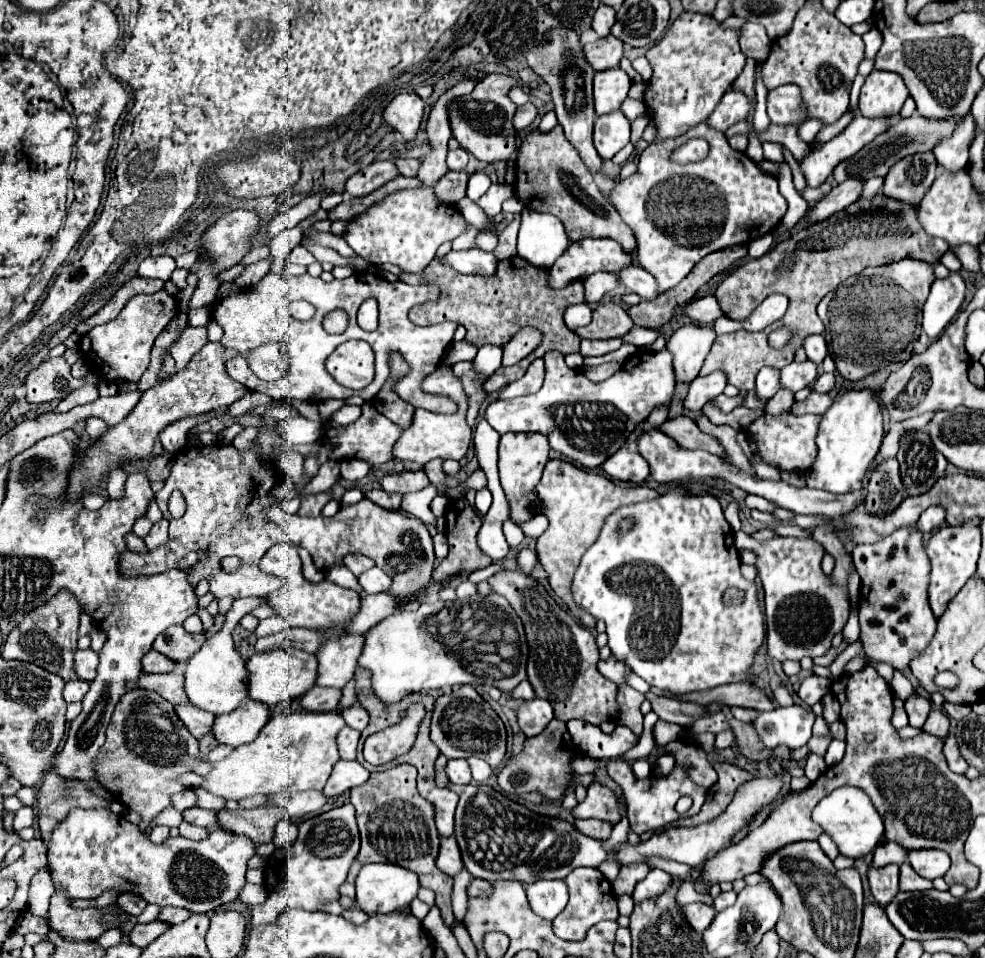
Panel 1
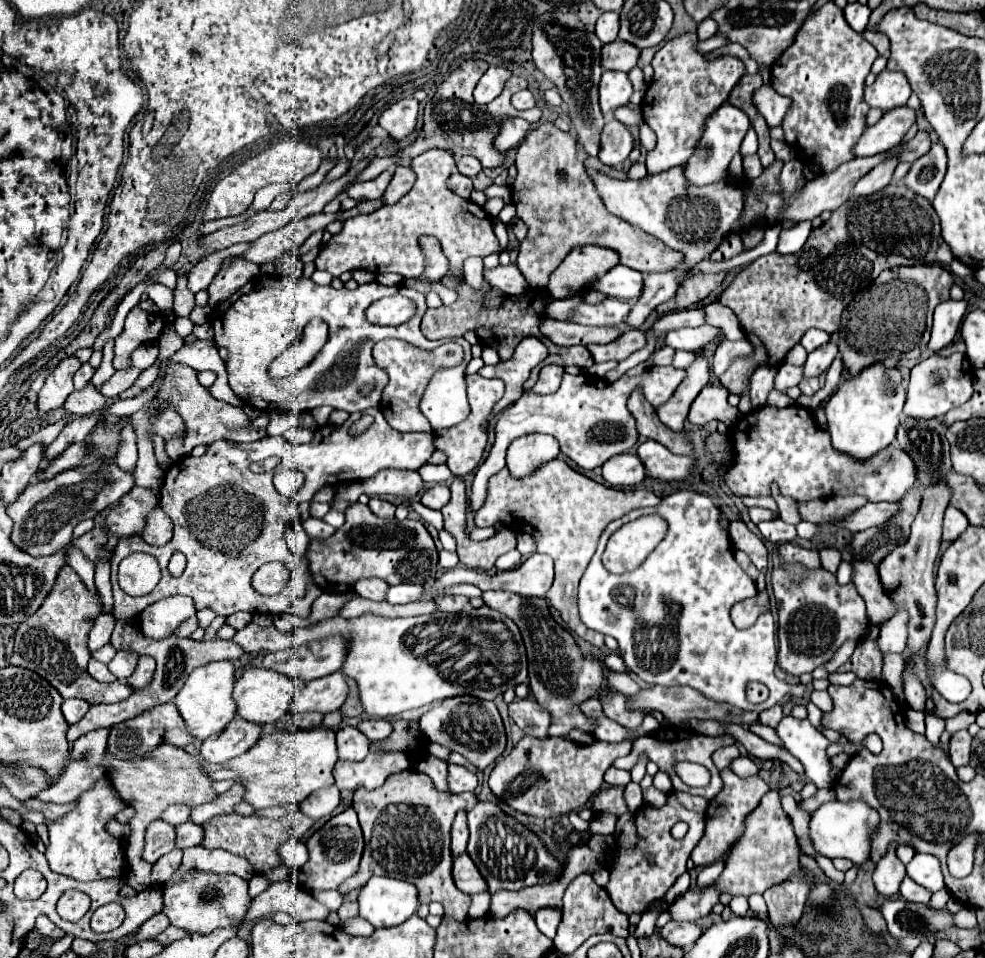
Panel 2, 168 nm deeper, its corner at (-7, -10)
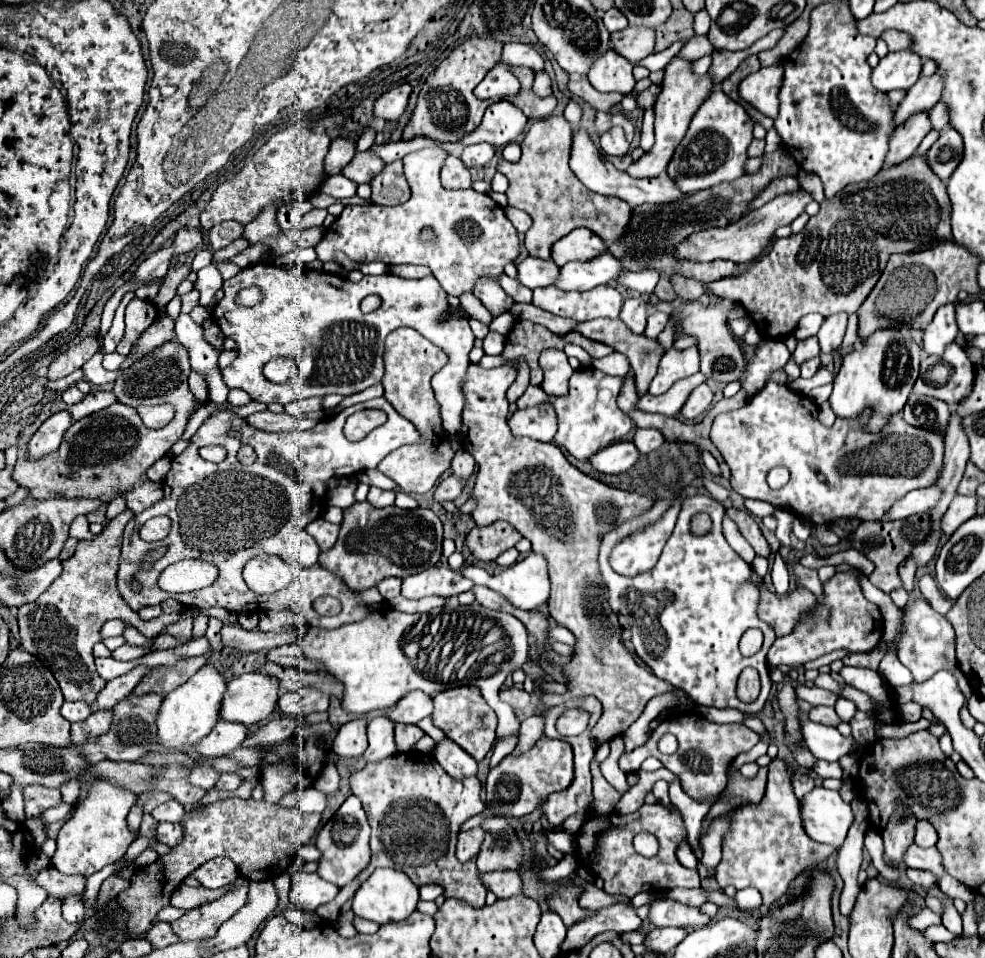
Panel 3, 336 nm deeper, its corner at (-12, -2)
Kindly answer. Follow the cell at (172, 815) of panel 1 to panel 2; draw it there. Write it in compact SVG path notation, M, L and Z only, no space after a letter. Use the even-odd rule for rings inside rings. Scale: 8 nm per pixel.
M153 821L147 827L147 839L145 839L145 849L143 849L143 859L155 863L161 855L169 853L177 843L177 833L175 827L159 821Z

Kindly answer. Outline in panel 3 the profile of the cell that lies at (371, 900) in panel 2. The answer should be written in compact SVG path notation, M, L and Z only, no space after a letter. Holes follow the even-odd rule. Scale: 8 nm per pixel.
M376 869L366 883L356 891L352 899L352 911L356 917L374 921L378 925L384 925L388 921L402 921L412 915L418 903L418 887L410 881L410 877L396 869Z

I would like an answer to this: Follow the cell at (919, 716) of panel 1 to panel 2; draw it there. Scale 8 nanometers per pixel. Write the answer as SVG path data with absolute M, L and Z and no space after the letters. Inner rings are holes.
M907 669L903 673L903 689L905 689L905 699L907 699L909 707L915 711L925 711L925 701L927 701L925 689L923 689L921 681L915 675L911 675Z

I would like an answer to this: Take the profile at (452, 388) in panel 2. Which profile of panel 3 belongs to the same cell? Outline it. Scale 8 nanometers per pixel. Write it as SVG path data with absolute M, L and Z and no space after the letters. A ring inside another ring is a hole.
M256 263L242 269L236 277L224 281L224 299L214 307L212 317L220 325L222 333L236 341L238 357L222 369L224 383L232 389L246 391L258 403L282 403L288 405L296 399L324 397L330 393L352 395L360 393L384 377L384 341L386 335L398 327L412 327L436 347L442 347L448 355L448 363L432 377L432 389L442 407L442 425L450 435L456 435L462 427L464 395L460 383L470 365L468 353L474 347L474 335L466 319L458 315L444 317L448 311L448 295L428 275L422 279L404 279L394 273L364 275L362 281L352 283L346 277L294 265L288 269L268 263ZM256 285L262 289L264 299L256 307L236 305L236 293L244 287ZM366 295L380 295L382 305L364 315L360 301ZM276 357L296 359L300 373L286 383L270 383L262 375L262 367Z

